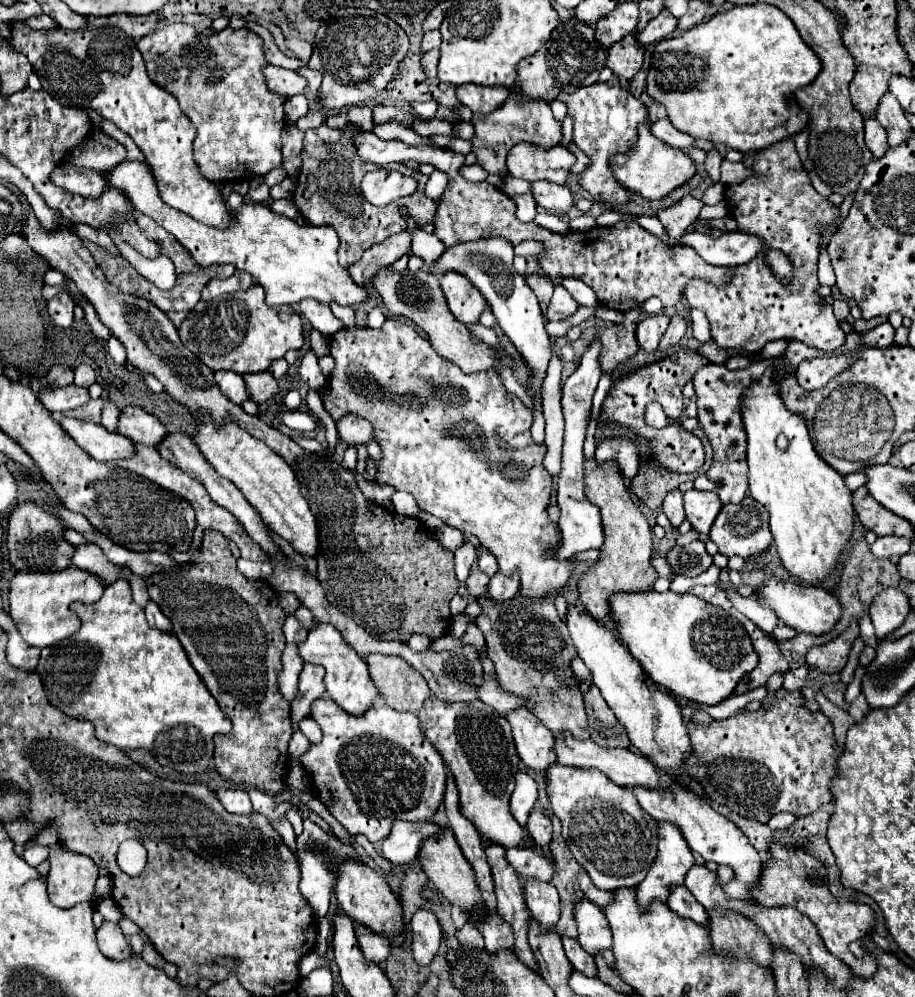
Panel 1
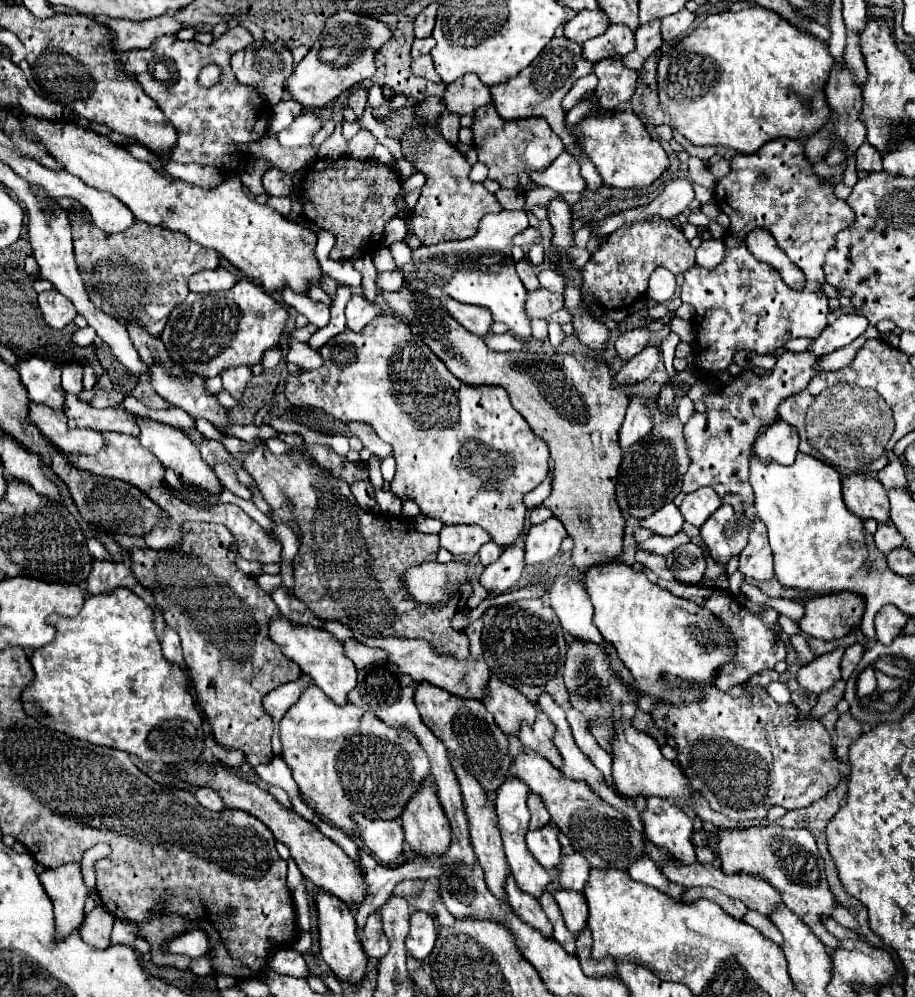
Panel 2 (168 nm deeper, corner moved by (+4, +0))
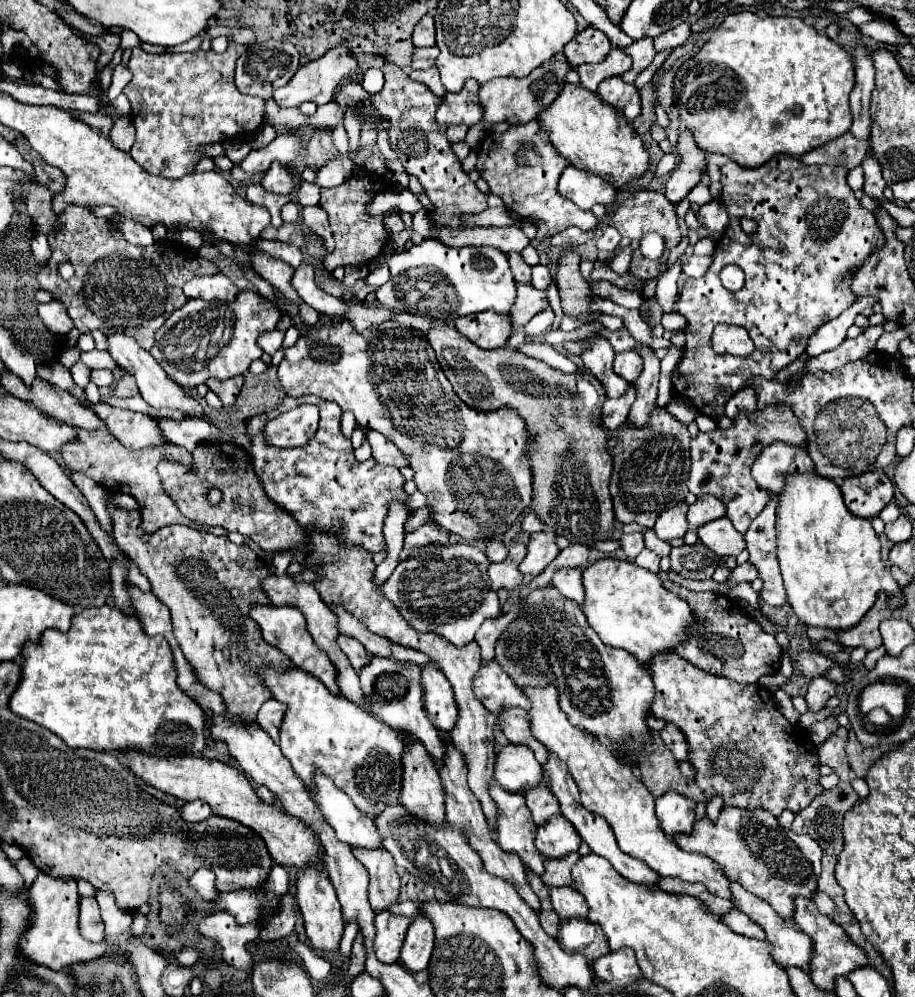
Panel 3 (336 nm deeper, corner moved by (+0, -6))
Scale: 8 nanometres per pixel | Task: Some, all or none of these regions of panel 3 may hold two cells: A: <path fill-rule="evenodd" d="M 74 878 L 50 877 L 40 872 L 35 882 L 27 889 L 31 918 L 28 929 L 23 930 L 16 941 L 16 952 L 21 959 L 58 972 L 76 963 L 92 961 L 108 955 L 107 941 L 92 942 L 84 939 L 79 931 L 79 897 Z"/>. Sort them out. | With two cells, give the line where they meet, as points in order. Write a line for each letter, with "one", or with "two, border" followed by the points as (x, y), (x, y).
A: one

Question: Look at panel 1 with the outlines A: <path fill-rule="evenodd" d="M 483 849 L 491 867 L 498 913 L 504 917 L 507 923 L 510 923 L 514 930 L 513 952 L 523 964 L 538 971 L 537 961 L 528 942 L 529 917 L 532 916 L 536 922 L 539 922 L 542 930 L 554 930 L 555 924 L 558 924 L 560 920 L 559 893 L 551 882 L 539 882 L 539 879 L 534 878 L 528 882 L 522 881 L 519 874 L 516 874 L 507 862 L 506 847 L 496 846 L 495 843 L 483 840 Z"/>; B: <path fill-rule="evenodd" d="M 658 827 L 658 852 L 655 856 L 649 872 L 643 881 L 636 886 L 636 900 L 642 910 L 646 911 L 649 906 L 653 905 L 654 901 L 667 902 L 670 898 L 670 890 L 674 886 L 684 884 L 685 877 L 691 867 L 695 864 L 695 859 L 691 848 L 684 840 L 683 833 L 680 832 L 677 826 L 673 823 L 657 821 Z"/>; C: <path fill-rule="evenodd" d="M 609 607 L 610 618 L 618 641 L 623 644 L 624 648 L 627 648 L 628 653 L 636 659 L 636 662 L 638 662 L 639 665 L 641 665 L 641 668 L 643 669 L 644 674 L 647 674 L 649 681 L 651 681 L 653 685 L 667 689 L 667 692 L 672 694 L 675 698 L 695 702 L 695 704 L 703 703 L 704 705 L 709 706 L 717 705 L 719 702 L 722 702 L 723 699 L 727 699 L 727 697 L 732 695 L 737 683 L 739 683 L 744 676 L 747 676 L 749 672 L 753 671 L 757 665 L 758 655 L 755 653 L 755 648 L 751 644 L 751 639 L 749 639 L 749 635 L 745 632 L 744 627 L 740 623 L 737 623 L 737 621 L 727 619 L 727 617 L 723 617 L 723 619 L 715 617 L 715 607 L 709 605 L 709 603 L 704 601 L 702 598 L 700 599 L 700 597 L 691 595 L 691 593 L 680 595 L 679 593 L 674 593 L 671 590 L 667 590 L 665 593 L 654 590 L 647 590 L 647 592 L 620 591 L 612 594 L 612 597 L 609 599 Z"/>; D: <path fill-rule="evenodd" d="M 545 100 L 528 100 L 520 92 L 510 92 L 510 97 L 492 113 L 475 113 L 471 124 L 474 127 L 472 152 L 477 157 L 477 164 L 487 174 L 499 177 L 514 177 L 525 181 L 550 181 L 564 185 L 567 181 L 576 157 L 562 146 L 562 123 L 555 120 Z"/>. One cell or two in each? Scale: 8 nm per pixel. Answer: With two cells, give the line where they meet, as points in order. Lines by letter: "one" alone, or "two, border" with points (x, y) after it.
A: two, border (523, 881), (521, 884), (524, 903), (530, 915)
B: one
C: one
D: two, border (561, 145), (541, 148), (530, 142), (518, 142), (505, 157), (509, 175)

